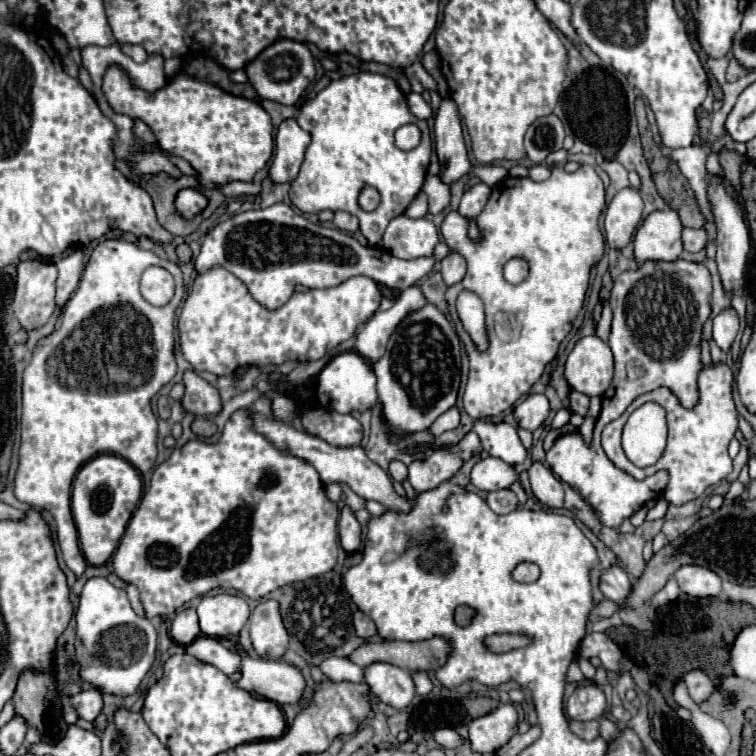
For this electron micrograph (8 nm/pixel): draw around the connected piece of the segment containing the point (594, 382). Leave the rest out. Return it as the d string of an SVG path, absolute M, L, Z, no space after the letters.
M596 335L582 337L566 359L564 379L570 389L588 397L604 395L614 375L614 357L610 347Z

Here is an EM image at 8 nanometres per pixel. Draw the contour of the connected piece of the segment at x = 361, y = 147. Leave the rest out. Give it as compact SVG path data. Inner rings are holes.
M368 71L330 81L312 101L302 105L296 121L312 135L312 143L306 149L300 173L290 183L292 205L302 213L324 209L350 211L360 219L360 231L368 239L368 245L382 247L386 225L406 211L424 185L432 155L426 121L410 113L406 97L394 79ZM406 123L414 123L422 131L420 145L410 151L394 145L394 131ZM364 185L376 187L382 197L378 209L372 213L358 207L358 193Z

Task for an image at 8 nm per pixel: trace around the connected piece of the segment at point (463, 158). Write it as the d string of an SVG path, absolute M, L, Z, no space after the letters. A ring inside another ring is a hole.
M444 97L434 123L434 137L436 137L436 153L442 165L442 181L452 183L466 175L472 165L468 161L468 151L462 137L462 121L458 115L458 107L452 97Z

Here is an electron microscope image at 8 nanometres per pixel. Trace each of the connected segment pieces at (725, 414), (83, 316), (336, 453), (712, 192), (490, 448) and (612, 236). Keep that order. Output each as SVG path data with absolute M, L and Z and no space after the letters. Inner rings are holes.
M726 365L704 367L702 373L700 373L700 379L698 379L700 403L690 411L680 407L680 403L672 395L672 391L668 391L664 387L640 395L624 411L624 415L620 415L610 425L606 425L606 429L602 433L602 447L604 447L606 455L608 455L608 459L616 467L624 469L626 473L630 473L636 479L644 479L644 477L653 475L660 469L666 469L670 473L670 483L668 483L666 491L664 491L664 497L672 505L682 505L686 501L692 501L692 499L700 497L706 491L706 487L718 483L720 479L724 479L732 471L732 459L728 457L728 443L732 441L732 437L734 437L734 433L738 429L738 411L736 411L736 405L734 405L734 399L732 399L732 383L734 383L734 375ZM648 401L654 401L654 403L662 405L664 411L666 411L666 417L668 417L668 445L666 445L664 455L656 461L656 465L643 469L633 465L626 457L621 438L630 413L636 411L640 405L644 405Z
M106 239L96 245L88 265L82 273L76 293L66 301L60 317L60 327L38 341L30 365L22 377L22 441L18 451L18 469L14 477L16 499L36 509L52 511L56 521L56 535L62 549L64 563L80 577L86 569L86 559L78 545L76 525L70 513L72 481L78 469L94 455L112 453L130 461L140 473L152 469L156 461L156 439L158 421L152 413L152 397L176 375L174 361L174 311L182 301L184 285L182 271L178 265L160 259L158 255L144 251L132 243ZM152 267L164 267L176 281L176 295L164 307L154 307L140 295L140 277Z
M250 413L252 421L254 421L254 429L264 435L270 443L274 443L274 447L278 447L282 453L288 453L288 455L294 455L302 461L308 461L310 465L314 465L314 469L320 473L322 481L328 485L328 483L346 483L352 487L354 493L358 493L362 499L374 499L378 503L382 503L386 509L394 509L394 511L408 511L410 509L410 503L408 499L396 495L394 487L392 487L392 481L390 477L386 475L386 471L382 471L376 463L372 463L364 449L362 447L348 447L348 449L338 449L338 447L332 447L328 445L326 441L322 441L320 437L314 437L306 431L298 431L286 423L278 423L278 421L272 421L260 413Z
M718 177L708 179L708 199L714 207L716 227L718 227L718 239L716 239L716 245L718 245L718 253L716 253L718 273L720 273L724 291L734 293L744 285L744 265L746 265L746 257L748 257L748 251L750 251L750 233L748 233L748 227L744 223L744 213L738 209L738 205L734 205L734 201L724 191Z
M476 421L474 431L480 437L482 449L498 459L504 459L510 465L522 463L526 457L526 449L518 439L516 427L508 423L484 423Z
M628 187L614 195L604 215L608 247L624 249L632 241L642 221L642 211L644 211L644 201L636 189Z

